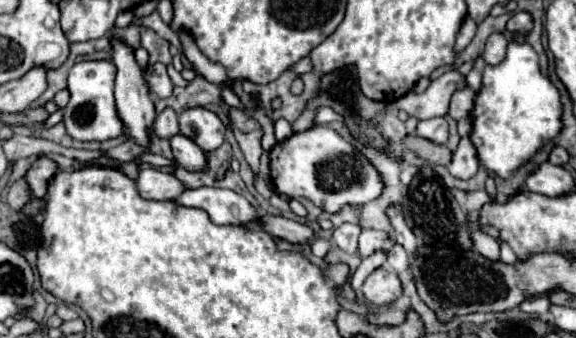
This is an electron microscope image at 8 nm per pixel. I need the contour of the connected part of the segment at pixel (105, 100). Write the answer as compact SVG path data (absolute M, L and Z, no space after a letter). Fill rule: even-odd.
M83 60L77 62L67 80L69 102L63 108L63 124L69 136L75 140L109 140L123 132L123 124L115 110L113 86L115 86L115 64L111 60Z

